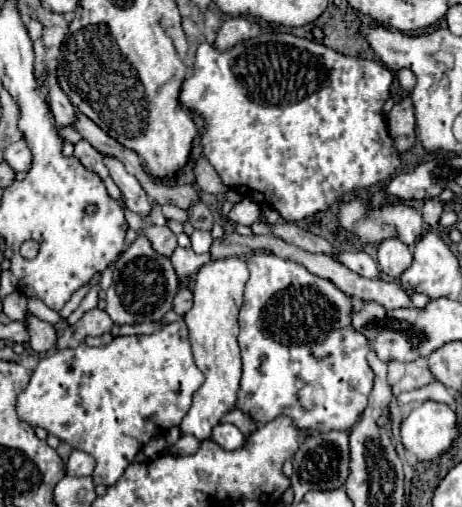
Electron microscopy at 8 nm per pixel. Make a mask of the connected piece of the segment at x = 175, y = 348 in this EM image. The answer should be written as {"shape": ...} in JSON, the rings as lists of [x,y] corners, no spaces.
{"shape":[[[176,321],[152,335],[114,337],[106,347],[88,347],[86,343],[80,343],[78,349],[60,349],[42,357],[28,387],[16,399],[16,413],[28,425],[42,427],[48,435],[56,435],[74,449],[90,453],[96,459],[92,479],[96,485],[108,487],[124,475],[142,445],[180,425],[192,405],[194,391],[202,383],[204,375],[194,365],[186,325],[184,321]]]}

